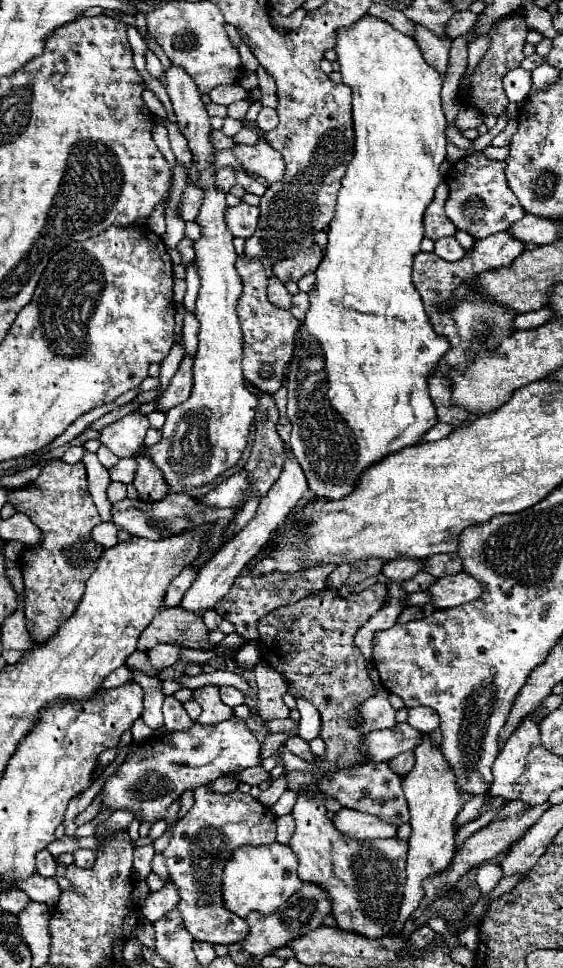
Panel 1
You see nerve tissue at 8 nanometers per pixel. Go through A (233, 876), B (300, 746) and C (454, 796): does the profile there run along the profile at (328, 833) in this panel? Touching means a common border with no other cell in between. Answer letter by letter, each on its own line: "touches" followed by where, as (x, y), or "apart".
A: touches (297, 863)
B: apart
C: touches (404, 883)

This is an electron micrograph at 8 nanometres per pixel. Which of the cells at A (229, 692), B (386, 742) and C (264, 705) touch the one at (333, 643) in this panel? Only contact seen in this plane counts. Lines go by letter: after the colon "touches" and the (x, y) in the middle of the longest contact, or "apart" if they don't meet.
A: apart
B: touches (361, 749)
C: touches (277, 671)

